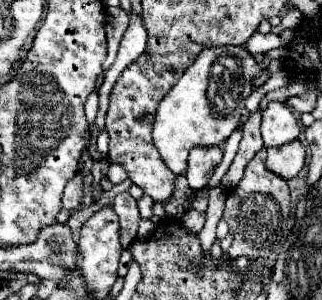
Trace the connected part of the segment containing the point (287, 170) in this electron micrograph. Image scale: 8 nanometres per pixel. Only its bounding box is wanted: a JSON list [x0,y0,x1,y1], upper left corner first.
[266,140,306,180]

